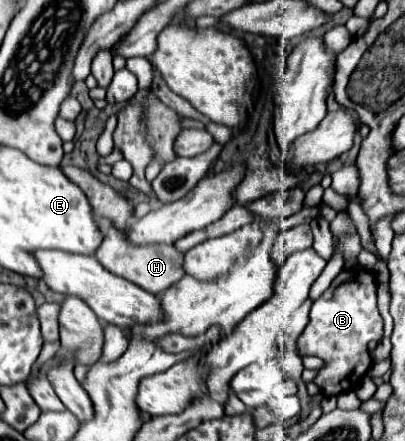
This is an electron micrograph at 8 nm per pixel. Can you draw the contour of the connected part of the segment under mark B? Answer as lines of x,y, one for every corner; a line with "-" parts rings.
355,266
341,270
333,284
323,292
319,300
313,302
309,312
309,324
299,336
297,348
299,354
311,354
323,360
323,366
317,370
313,384
325,394
335,396
347,390
353,390
355,384
371,368
371,356
367,344
379,340
383,334
383,318
377,310
377,280
375,274

